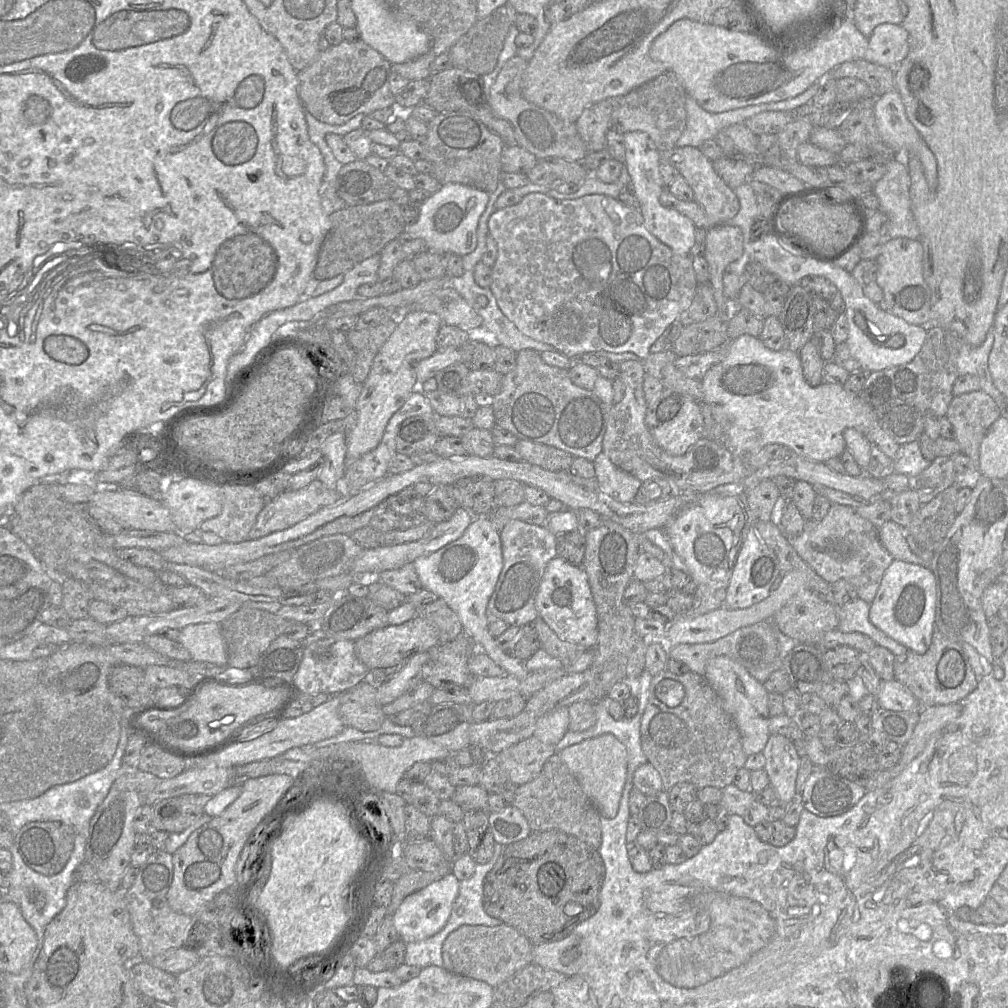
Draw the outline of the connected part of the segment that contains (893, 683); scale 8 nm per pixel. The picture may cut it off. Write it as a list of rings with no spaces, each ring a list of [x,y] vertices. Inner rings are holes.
[[[882,680],[880,690],[875,696],[879,707],[892,711],[921,712],[917,698],[897,680]]]

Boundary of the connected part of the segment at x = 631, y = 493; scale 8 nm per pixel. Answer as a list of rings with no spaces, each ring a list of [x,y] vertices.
[[[601,452],[593,461],[595,477],[601,490],[621,503],[631,503],[641,486],[641,481],[617,467]]]

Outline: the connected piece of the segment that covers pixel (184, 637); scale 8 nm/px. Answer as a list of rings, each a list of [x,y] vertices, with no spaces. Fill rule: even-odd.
[[[219,623],[191,624],[180,630],[179,642],[189,651],[191,659],[228,666],[228,650]]]

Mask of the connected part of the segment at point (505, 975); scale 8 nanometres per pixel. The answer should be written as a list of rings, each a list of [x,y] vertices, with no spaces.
[[[462,925],[452,931],[442,944],[443,968],[496,988],[532,962],[533,944],[512,926]]]

